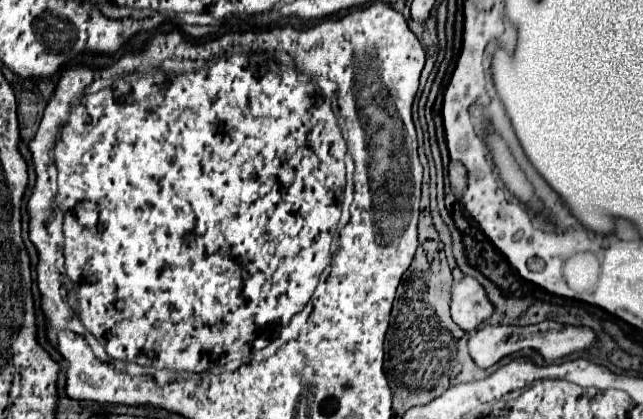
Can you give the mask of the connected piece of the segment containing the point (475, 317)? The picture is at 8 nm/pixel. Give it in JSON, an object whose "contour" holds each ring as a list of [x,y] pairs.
{"contour":[[[463,276],[451,288],[451,318],[465,332],[475,330],[483,320],[493,314],[493,304],[487,300],[483,286],[471,278]]]}

